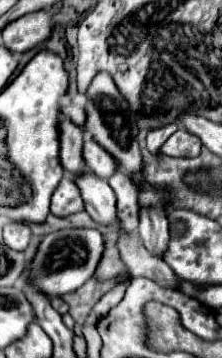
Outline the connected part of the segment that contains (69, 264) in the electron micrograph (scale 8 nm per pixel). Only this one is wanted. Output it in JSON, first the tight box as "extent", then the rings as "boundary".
{"extent":[29,228,105,296],"boundary":[[[71,228],[71,230],[51,232],[41,240],[39,250],[33,258],[29,270],[31,284],[49,296],[61,296],[73,292],[95,274],[97,262],[101,262],[103,252],[105,252],[105,240],[99,230]]]}

